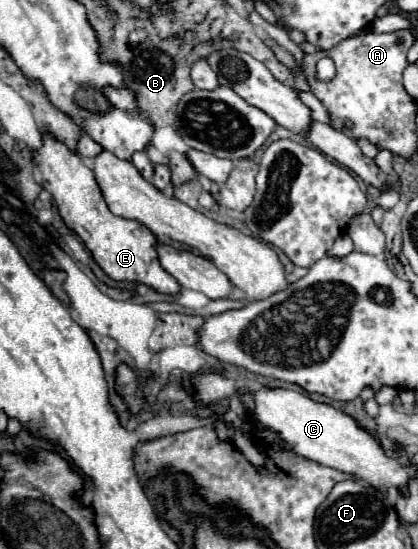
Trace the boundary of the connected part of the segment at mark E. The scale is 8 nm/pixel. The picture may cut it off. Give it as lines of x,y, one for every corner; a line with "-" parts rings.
45,134
43,146
39,148
39,156
35,156
35,162
43,174
41,186
53,194
65,224
85,242
95,262
109,278
117,282
145,284
155,292
169,296
181,292
181,284
159,264
159,240
155,238
155,234
145,224
115,216
107,208
93,170
89,168
89,164
83,164
79,154
71,152
63,142
55,140
51,134

